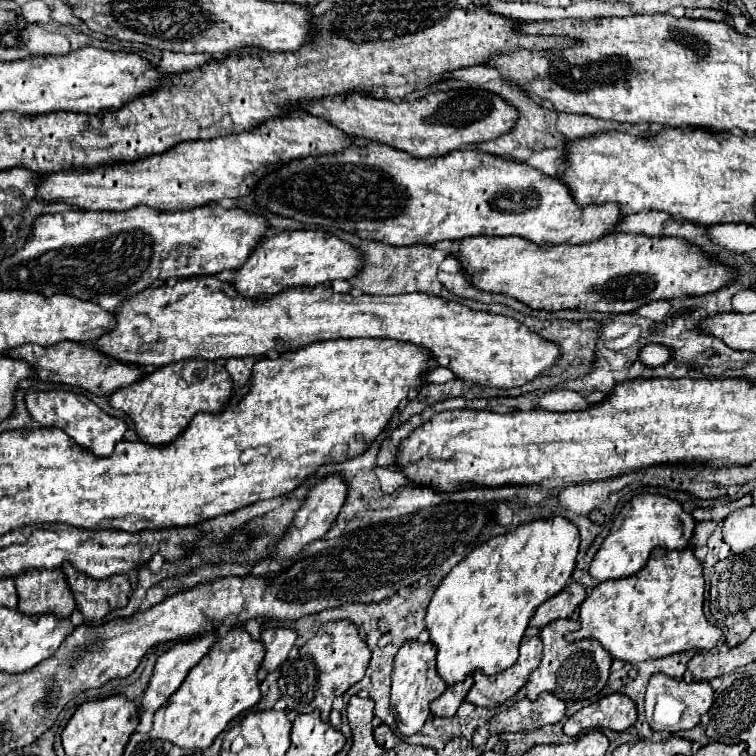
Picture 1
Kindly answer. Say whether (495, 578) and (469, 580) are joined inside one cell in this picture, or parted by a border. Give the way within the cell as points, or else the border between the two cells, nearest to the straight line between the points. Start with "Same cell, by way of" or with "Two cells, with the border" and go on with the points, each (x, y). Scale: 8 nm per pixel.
Same cell, by way of (482, 578)

